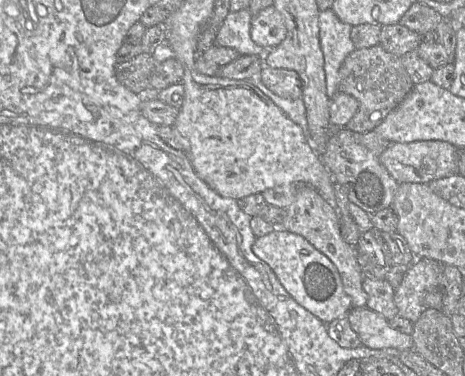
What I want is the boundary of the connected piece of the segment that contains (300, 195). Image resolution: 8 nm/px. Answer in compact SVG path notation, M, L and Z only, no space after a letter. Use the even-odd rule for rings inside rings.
M297 185L294 201L286 208L281 227L309 241L337 268L345 292L351 297L352 307L366 307L368 295L363 289L363 273L357 261L356 247L346 243L340 233L339 213L309 185Z

